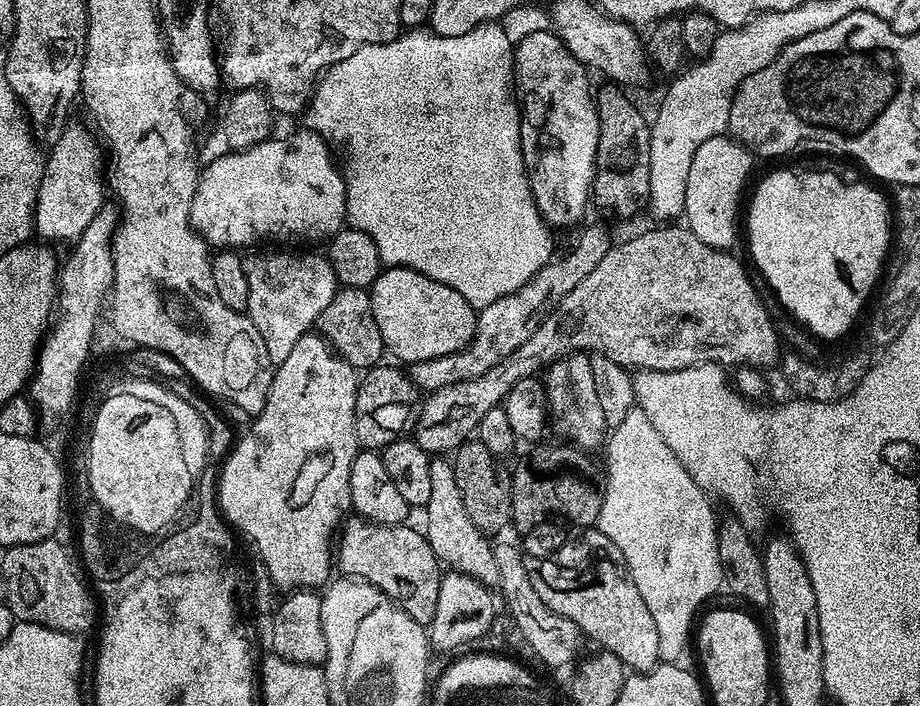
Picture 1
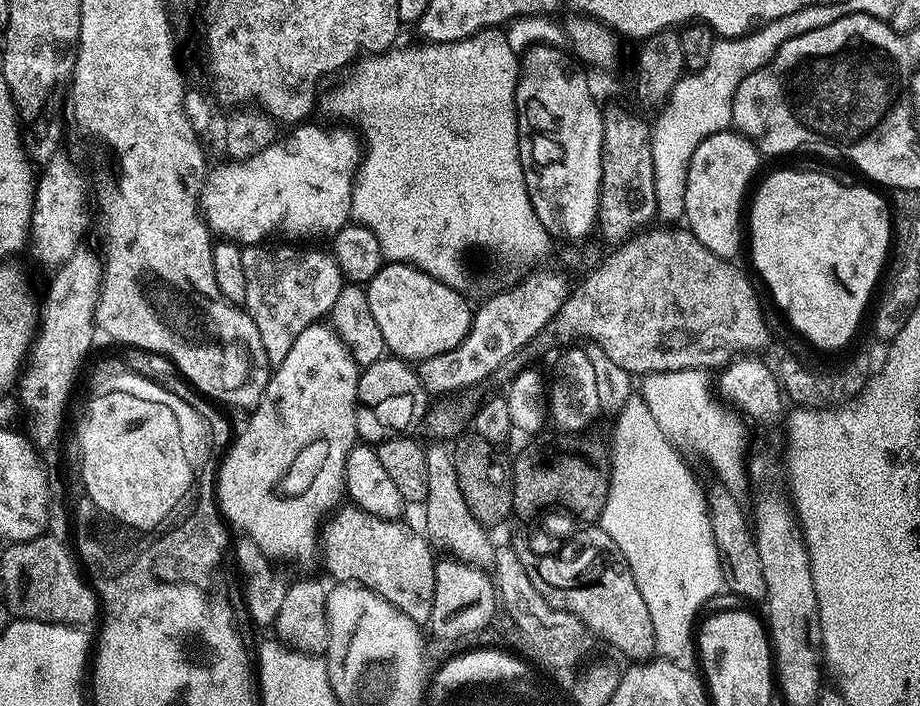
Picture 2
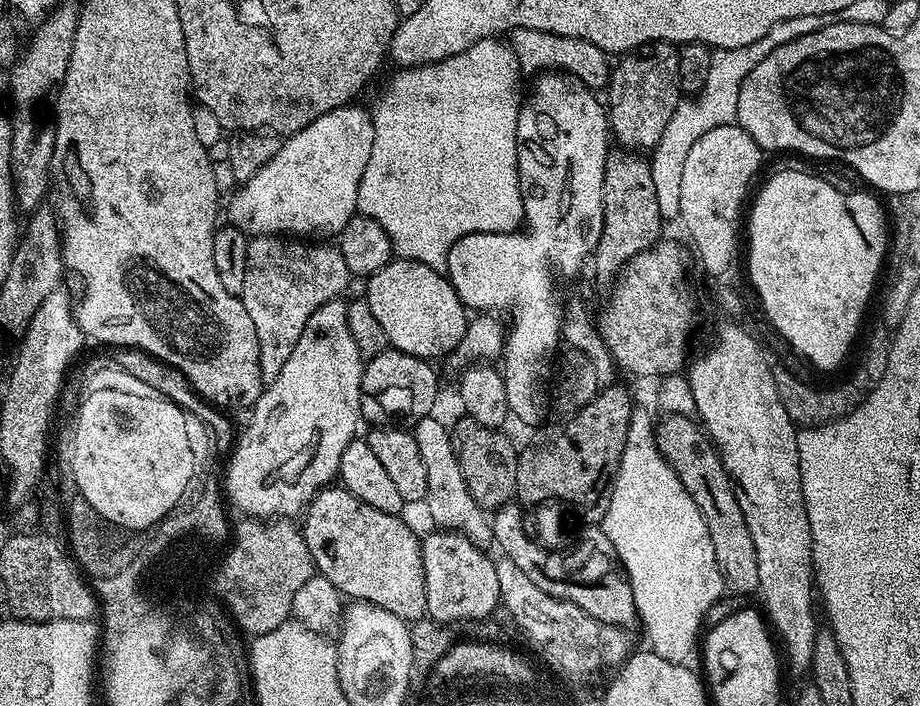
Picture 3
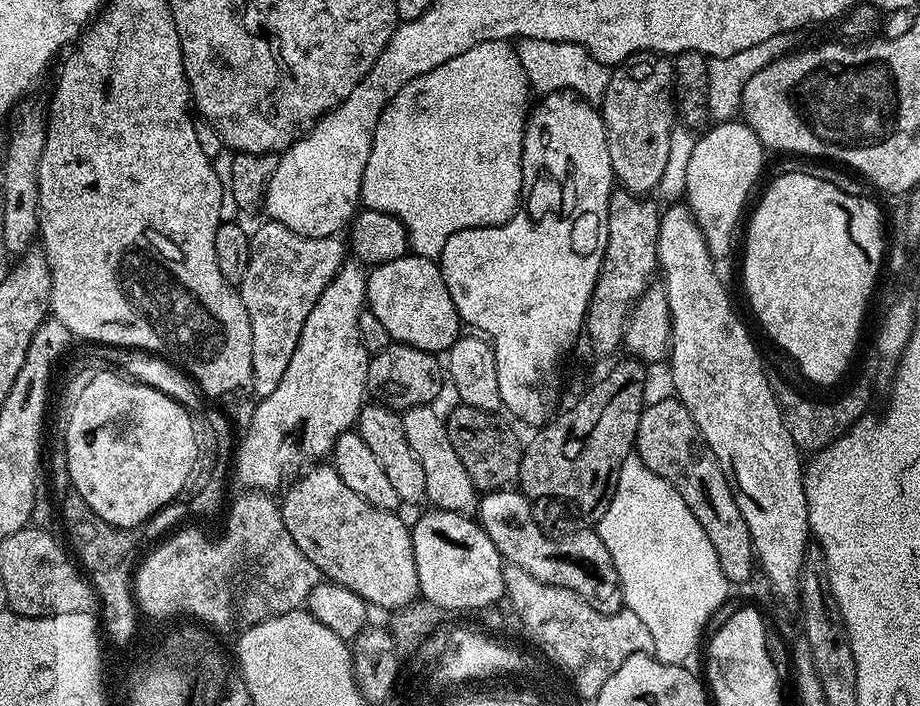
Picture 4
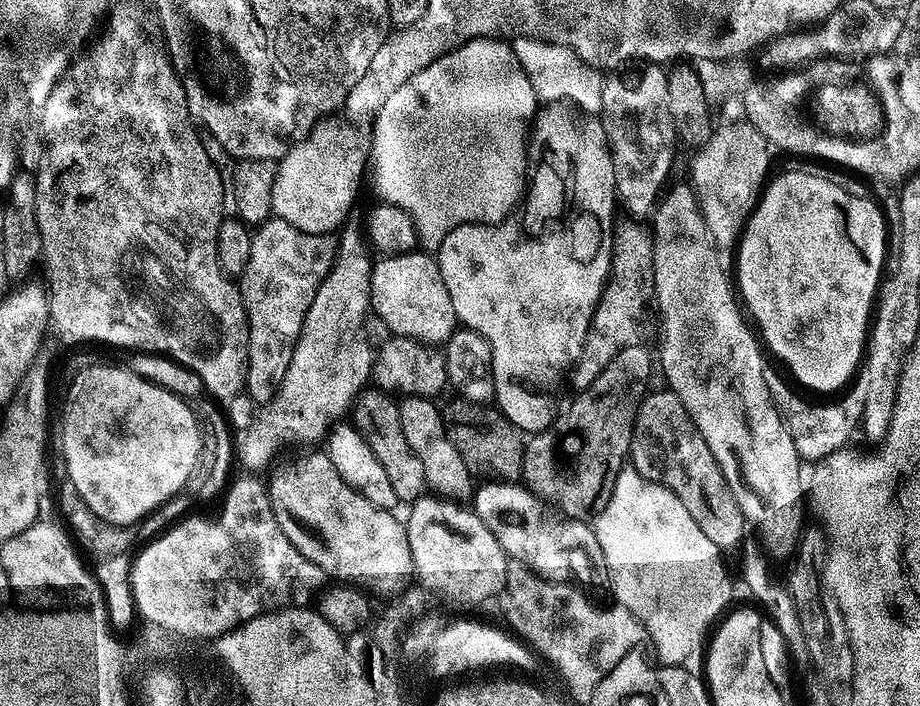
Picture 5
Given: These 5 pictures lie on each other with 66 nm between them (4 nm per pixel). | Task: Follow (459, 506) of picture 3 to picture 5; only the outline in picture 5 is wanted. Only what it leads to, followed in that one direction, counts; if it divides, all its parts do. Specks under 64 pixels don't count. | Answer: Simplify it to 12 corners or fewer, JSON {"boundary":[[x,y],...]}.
{"boundary":[[426,396],[399,401],[398,418],[435,495],[464,502],[474,477]]}

